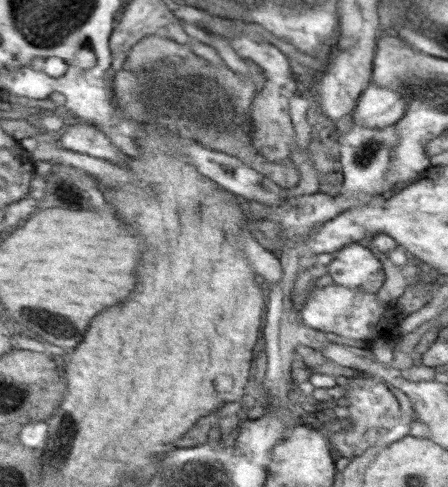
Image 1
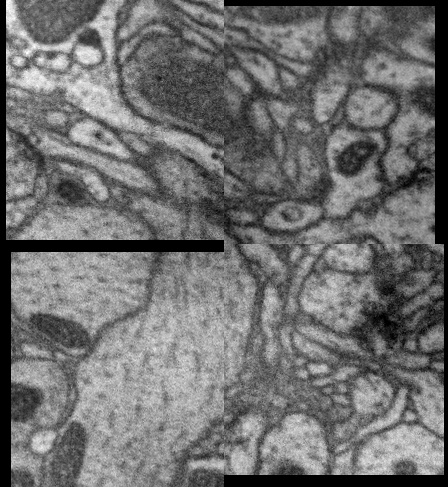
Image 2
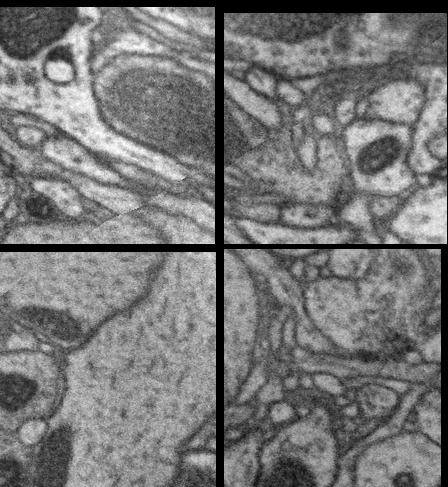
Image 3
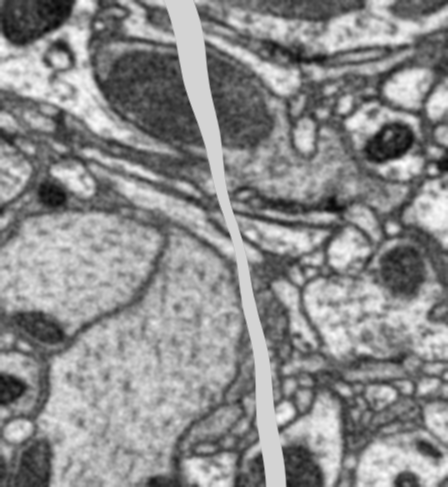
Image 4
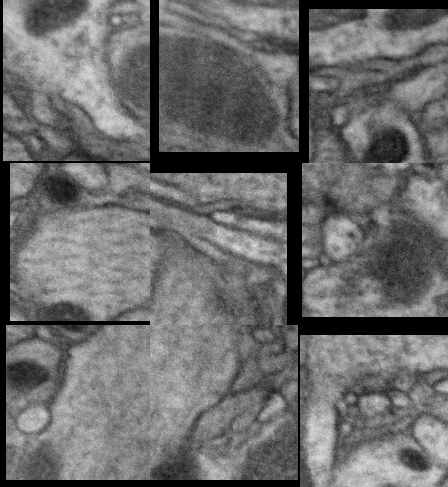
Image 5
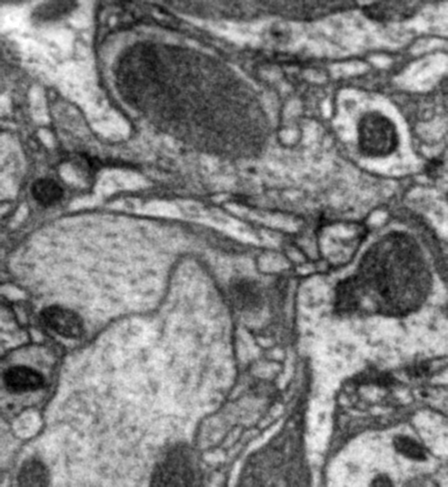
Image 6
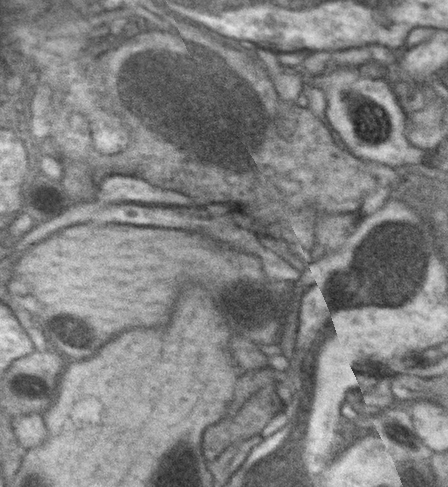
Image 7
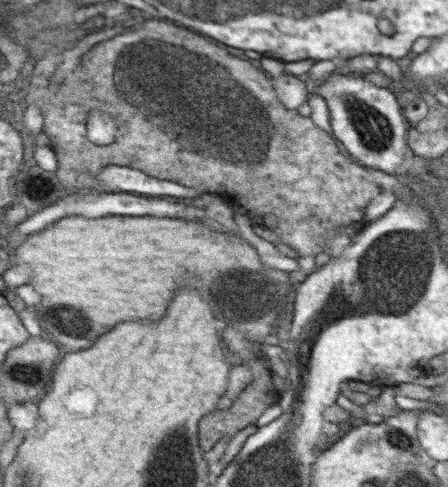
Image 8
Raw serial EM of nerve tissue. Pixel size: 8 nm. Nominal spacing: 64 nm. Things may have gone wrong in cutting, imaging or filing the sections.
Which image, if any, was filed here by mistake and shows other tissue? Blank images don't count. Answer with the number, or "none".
none

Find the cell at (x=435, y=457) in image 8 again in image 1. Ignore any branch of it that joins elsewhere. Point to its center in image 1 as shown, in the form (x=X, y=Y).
(x=439, y=405)

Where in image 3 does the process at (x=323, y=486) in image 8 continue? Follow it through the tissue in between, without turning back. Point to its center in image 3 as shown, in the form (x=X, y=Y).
(x=393, y=476)

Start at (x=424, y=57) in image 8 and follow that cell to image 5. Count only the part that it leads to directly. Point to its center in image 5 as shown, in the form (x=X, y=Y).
(x=414, y=93)

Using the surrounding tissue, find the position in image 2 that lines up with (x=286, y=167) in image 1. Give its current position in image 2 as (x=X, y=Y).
(x=273, y=173)

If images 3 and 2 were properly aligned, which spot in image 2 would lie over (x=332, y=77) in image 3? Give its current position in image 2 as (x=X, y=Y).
(x=331, y=63)

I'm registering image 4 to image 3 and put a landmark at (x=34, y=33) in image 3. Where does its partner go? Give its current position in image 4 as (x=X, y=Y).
(x=35, y=23)

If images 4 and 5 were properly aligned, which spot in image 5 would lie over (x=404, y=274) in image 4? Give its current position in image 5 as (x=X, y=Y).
(x=401, y=267)

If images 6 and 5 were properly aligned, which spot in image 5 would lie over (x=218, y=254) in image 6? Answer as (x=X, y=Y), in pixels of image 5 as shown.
(x=206, y=264)

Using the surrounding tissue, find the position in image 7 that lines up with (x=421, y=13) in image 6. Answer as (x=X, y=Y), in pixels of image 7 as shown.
(x=417, y=3)

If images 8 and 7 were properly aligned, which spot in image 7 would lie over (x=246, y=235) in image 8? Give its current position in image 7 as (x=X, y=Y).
(x=250, y=245)

